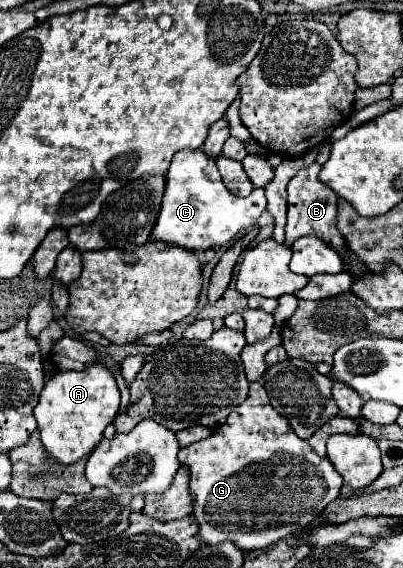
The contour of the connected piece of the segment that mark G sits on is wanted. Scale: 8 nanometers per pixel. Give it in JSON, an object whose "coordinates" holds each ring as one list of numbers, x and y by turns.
{"coordinates":[[253,382,251,388,249,388,249,396,243,404,239,404,225,420,223,426,215,428,213,434,207,438,207,440,201,440,201,442,195,442,193,446,187,446,187,448,181,448,179,452,179,462,183,466,189,466,189,472,191,472,191,484,189,484,189,490,191,490,191,496,193,496,193,504,195,504,195,510,193,510,193,516,197,518,199,522,199,538,203,538,207,544,217,544,217,542,223,542,223,540,231,540,235,542,241,550,257,550,257,548,265,548,265,546,271,546,273,542,293,534,293,530,301,530,305,528,309,522,313,522,313,518,317,518,329,502,333,502,337,496,339,496,339,490,343,486,343,478,337,474,337,470,333,468,333,464,329,462,329,458,319,458,315,454,315,450,309,446,307,440,301,440,293,428,289,426,287,418,277,414,271,404,269,404,269,396,265,394,265,388,259,384,259,382]]}

